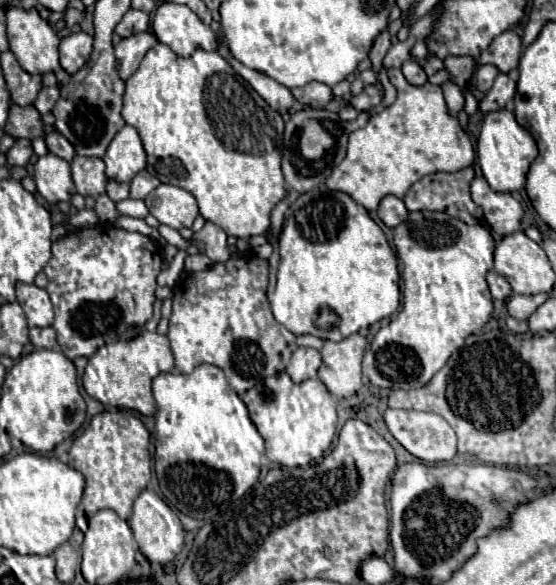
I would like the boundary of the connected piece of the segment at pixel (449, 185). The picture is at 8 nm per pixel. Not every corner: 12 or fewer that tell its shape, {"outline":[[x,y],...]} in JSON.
{"outline":[[473,168],[417,180],[403,202],[409,212],[439,210],[483,224],[469,194]]}

